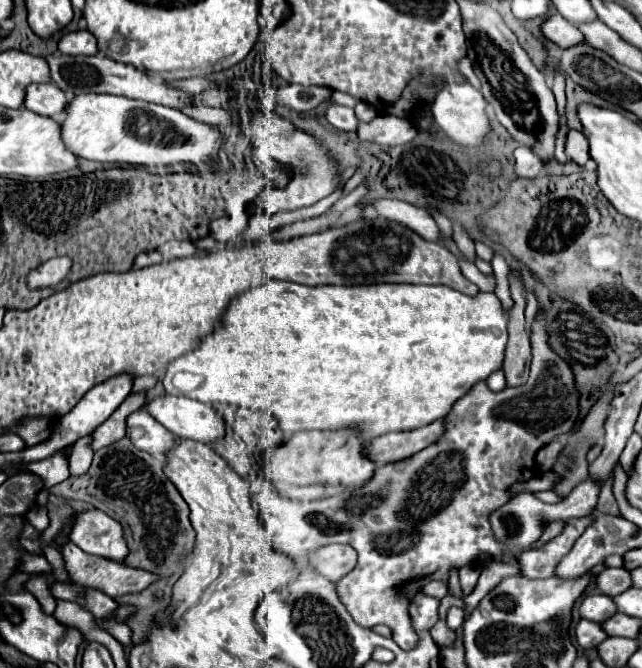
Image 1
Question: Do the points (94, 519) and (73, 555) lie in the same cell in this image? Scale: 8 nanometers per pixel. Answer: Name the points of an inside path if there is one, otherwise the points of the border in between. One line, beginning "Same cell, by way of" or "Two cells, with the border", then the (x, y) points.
Two cells, with the border (70, 541), (74, 542), (77, 546), (79, 546), (79, 548), (82, 548), (85, 552), (87, 552), (87, 554), (105, 557), (109, 560), (124, 563)

